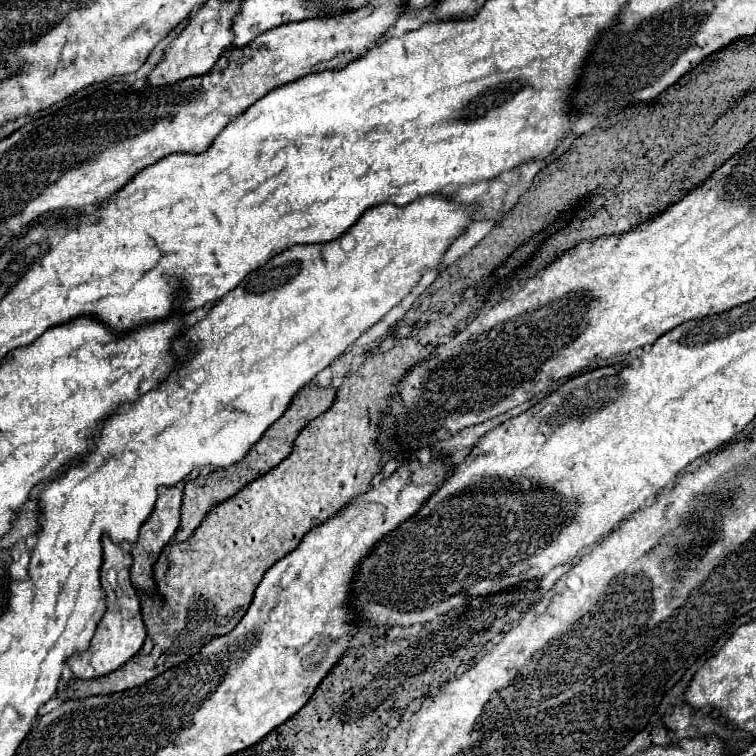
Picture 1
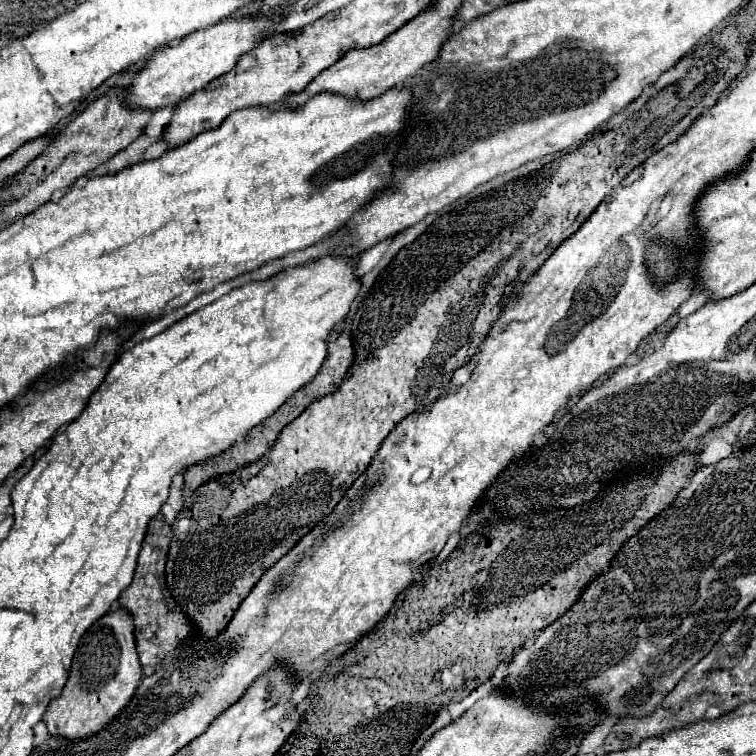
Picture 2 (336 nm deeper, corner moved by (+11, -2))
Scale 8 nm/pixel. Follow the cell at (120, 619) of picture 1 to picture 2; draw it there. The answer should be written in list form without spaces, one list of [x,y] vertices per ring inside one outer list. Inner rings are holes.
[[[124,608],[104,614],[82,636],[72,660],[72,670],[62,694],[50,702],[44,722],[52,736],[78,742],[106,730],[128,706],[142,680],[142,666],[136,652],[134,620]]]

